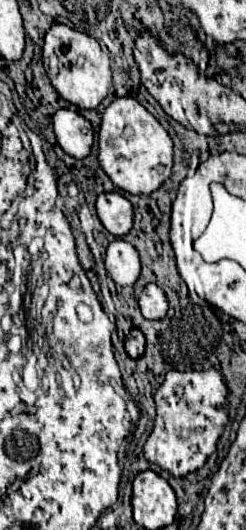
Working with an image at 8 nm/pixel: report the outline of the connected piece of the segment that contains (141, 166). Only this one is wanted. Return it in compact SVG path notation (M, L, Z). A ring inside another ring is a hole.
M116 98L104 112L100 124L100 166L108 178L130 194L152 194L172 172L172 138L164 126L136 100Z

